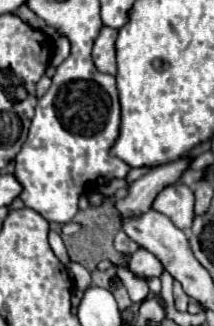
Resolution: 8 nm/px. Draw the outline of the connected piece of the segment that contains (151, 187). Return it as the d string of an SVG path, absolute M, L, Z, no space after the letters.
M184 157L184 159L174 161L174 163L168 163L168 165L162 165L162 167L154 167L146 175L142 175L140 179L136 179L130 185L130 195L126 195L124 199L116 201L120 213L124 217L132 217L132 215L140 215L140 213L148 211L152 207L152 201L156 199L156 195L164 187L174 185L182 177L182 173L188 169L190 161L192 159Z

